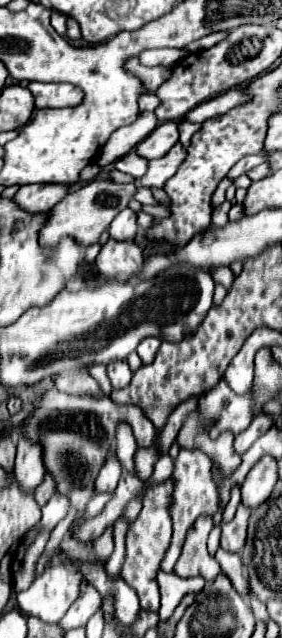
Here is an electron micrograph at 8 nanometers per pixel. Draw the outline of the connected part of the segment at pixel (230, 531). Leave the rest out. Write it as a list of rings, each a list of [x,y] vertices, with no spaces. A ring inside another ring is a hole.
[[[245,505],[237,507],[237,513],[233,521],[221,523],[221,547],[229,553],[239,553],[245,545],[245,535],[247,535],[247,519],[249,519],[249,509]]]

